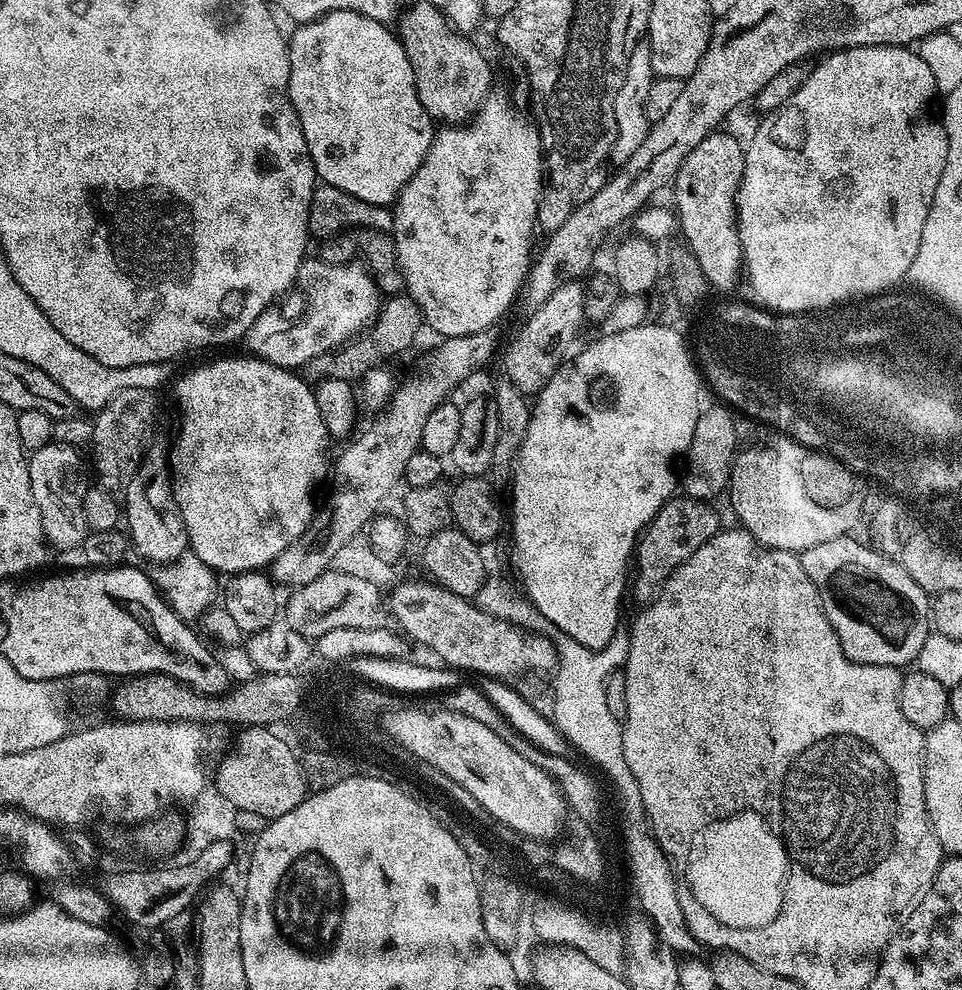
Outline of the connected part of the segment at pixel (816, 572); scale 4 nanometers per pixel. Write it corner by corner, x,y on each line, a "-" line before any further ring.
851,535
839,536
838,538
830,538
830,542
822,542
819,546
810,546
810,550
799,553
802,562
802,570
806,570
806,578
810,578
810,582
814,582
814,586
818,590
818,598
822,610
826,614
826,618
830,622
830,626
834,626
834,630
838,634
838,642
842,646
842,650
846,654
846,658
850,658
856,664
873,664
874,666
890,666
891,668
903,669
904,664
908,664
917,659
922,650
922,642
926,642
926,638
930,635
930,596
929,593
922,590
922,586
918,586
918,582
914,582
914,578
910,578
910,574
906,574
906,570
893,557
883,556
881,552
869,546
867,543
859,544
858,541
852,540

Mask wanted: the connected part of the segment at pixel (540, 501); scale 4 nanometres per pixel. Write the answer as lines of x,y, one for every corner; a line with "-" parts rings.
645,322
630,330
609,332
601,340
584,348
576,357
565,359
560,369
546,382
546,386
535,397
531,405
532,417
526,430
526,438
512,466
510,489
512,488
512,564
520,575
523,595
552,624
553,628
566,633
574,642
587,648
601,649
618,635
620,603
626,598
626,585
630,580
630,561
644,530
658,514
660,508
674,496
678,488
678,472
672,469
672,459
683,457
690,446
694,426
702,411
700,386
702,376
698,371
693,353
684,345
686,336
657,322

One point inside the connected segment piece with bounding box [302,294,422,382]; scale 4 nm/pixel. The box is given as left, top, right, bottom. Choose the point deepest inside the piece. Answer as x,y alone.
395,328

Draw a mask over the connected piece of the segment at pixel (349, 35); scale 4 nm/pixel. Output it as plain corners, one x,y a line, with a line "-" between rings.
348,8
328,12
324,16
319,16
317,20
301,23
297,28
300,29
293,36
287,37
290,62
288,97
296,111
294,119
300,123
300,129
306,138
306,146
312,156
312,165
316,168
317,177
325,184
338,186
338,190
346,190
346,194
354,194
354,198
362,198
362,202
391,205
396,195
406,186
406,182
410,182
410,178
414,178
414,174
422,166
434,135
434,121
426,114
422,102
418,102
414,70
410,66
410,58
406,58
406,50
400,45
399,35
389,25
379,24
374,18
366,18
366,14
358,14

